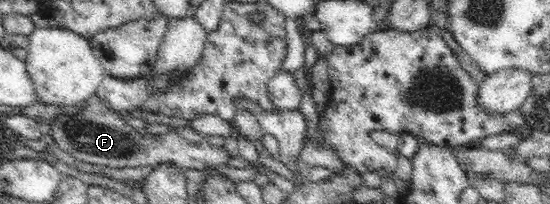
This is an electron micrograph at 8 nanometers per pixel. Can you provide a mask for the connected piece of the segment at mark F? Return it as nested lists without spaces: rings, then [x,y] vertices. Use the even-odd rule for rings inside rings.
[[[94,94],[84,103],[77,114],[57,114],[50,122],[53,141],[59,148],[82,162],[102,164],[112,168],[127,166],[150,166],[153,164],[173,163],[192,170],[205,168],[220,169],[230,160],[228,150],[223,146],[213,146],[205,139],[200,144],[190,143],[174,131],[157,136],[141,135],[126,122],[124,116],[114,113],[104,106],[98,95]]]

